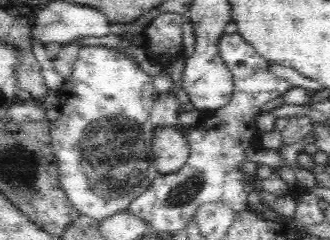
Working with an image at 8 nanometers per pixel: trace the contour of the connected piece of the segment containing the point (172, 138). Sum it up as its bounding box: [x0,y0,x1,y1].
[152,128,189,175]

